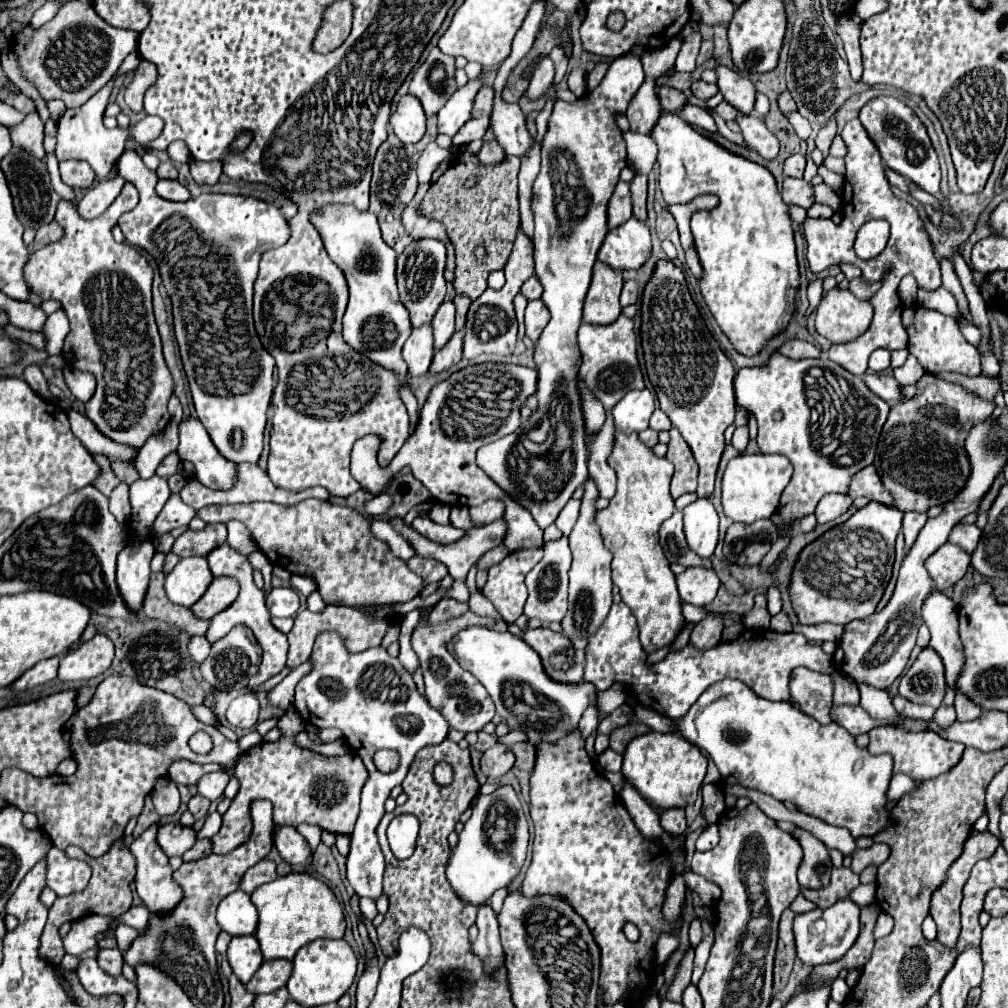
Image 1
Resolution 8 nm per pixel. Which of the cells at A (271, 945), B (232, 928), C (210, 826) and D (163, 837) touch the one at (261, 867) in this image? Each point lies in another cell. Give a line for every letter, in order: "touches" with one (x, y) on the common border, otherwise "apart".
A: touches (264, 883)
B: touches (244, 891)
C: apart
D: apart

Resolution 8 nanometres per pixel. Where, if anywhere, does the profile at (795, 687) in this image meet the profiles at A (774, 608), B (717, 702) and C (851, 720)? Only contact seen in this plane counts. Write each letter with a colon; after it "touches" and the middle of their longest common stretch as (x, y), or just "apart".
A: apart
B: touches (809, 715)
C: touches (830, 714)

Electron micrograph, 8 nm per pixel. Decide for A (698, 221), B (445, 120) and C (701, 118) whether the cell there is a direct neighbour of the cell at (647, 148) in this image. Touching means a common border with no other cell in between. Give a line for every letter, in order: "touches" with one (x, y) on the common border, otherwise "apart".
A: touches (655, 146)
B: apart
C: apart

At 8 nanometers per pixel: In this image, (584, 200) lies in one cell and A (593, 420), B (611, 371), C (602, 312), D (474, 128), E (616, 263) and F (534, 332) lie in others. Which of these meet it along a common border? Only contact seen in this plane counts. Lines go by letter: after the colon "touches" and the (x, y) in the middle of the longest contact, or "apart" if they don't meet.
A: touches (582, 409)
B: touches (579, 351)
C: touches (587, 290)
D: apart
E: touches (601, 245)
F: touches (548, 320)

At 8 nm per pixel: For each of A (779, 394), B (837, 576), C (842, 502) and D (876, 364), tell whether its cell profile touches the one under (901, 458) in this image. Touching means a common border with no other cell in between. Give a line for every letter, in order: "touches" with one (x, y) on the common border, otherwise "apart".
A: touches (876, 444)
B: touches (898, 508)
C: apart
D: apart

